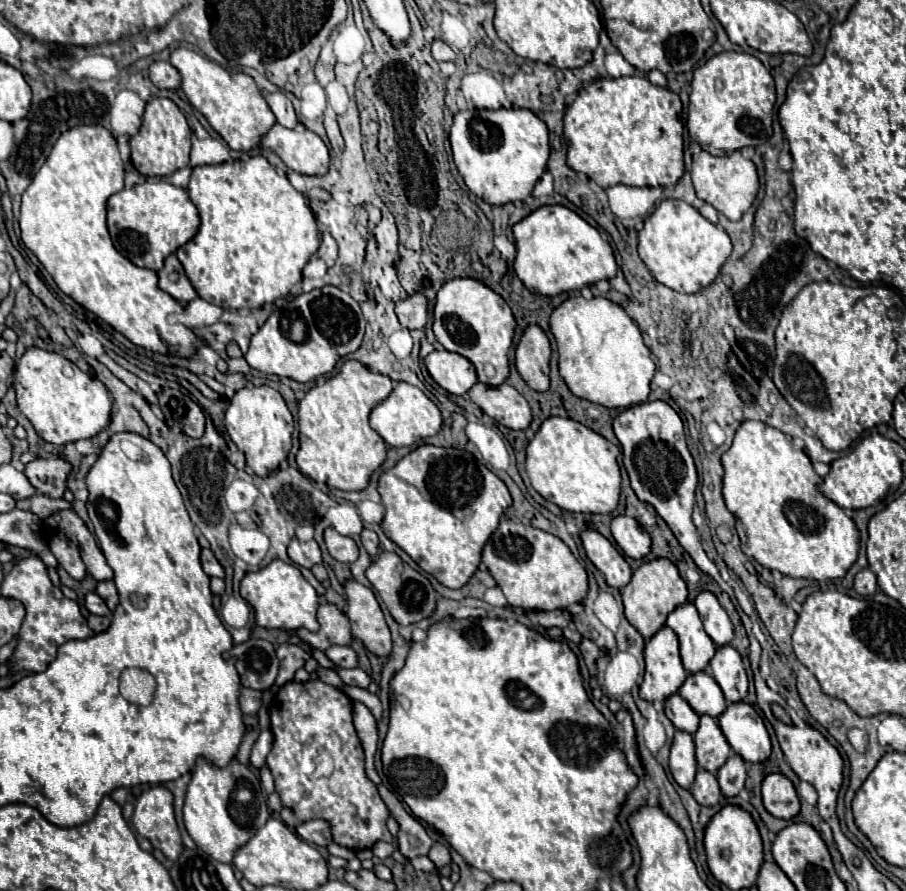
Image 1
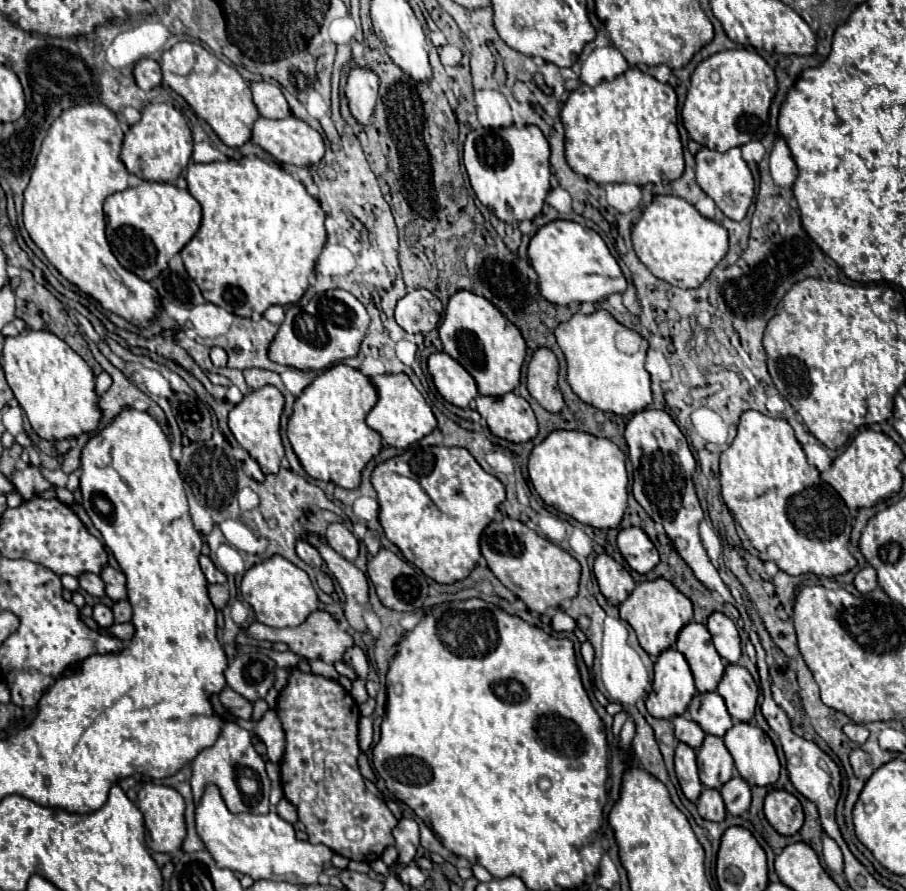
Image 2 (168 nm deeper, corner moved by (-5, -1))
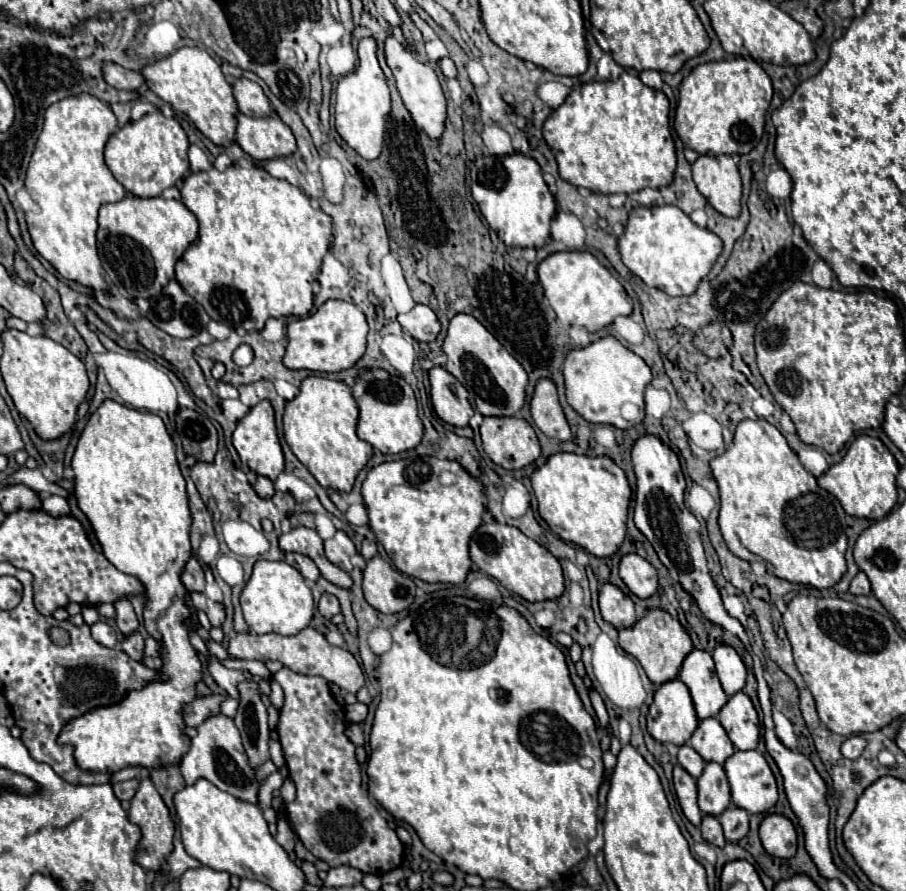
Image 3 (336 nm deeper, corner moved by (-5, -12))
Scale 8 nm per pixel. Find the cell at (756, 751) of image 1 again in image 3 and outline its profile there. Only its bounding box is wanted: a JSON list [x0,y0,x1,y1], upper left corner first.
[723,750,777,814]

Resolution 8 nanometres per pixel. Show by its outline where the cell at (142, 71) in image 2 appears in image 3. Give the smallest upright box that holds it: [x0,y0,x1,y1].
[103,64,145,92]

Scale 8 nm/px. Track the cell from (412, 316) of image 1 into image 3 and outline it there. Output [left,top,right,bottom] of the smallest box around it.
[397,304,441,342]

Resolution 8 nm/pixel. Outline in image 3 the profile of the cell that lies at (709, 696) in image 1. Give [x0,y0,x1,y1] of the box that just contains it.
[689,718,735,764]

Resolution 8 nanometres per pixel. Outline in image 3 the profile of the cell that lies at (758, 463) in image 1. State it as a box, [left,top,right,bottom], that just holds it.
[711,418,847,588]

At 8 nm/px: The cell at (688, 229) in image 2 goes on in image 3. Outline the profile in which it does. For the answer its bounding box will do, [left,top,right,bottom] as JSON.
[619,206,723,296]

